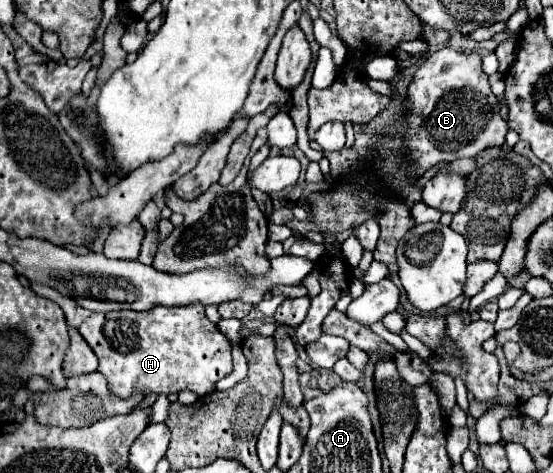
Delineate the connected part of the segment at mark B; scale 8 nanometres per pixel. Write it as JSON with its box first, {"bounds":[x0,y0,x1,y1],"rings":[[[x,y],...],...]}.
{"bounds":[406,47,508,177],"rings":[[[444,47],[428,55],[428,59],[414,73],[414,79],[408,87],[408,109],[410,109],[408,115],[410,129],[406,131],[406,145],[414,161],[408,169],[408,177],[424,175],[426,169],[434,167],[440,161],[476,157],[484,149],[500,147],[506,141],[508,127],[506,121],[500,117],[500,111],[496,107],[496,95],[490,89],[488,75],[482,71],[482,57],[478,53],[460,53],[450,47]]]}

